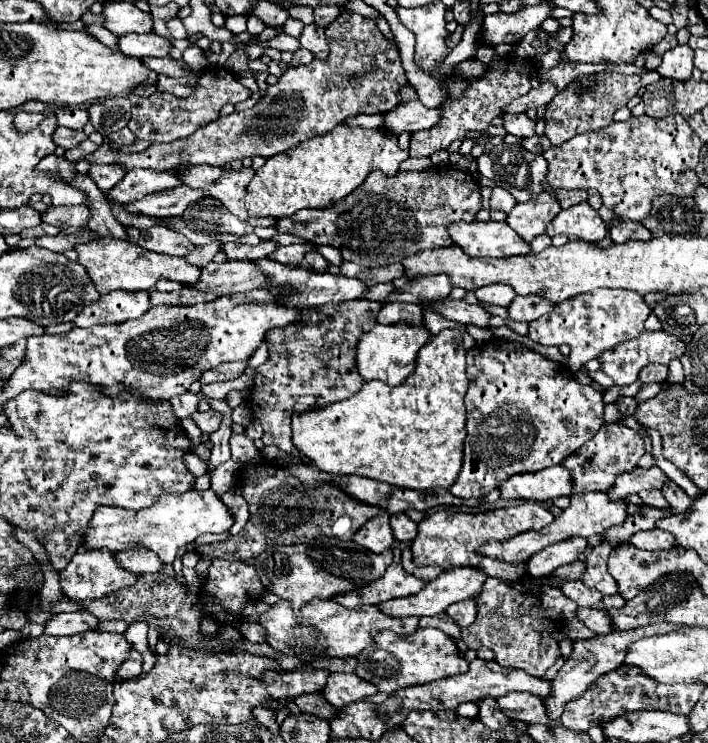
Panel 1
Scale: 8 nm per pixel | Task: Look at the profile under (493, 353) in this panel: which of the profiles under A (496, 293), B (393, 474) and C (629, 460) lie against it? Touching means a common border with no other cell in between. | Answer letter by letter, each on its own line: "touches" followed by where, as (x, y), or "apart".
A: apart
B: touches (466, 418)
C: touches (583, 444)

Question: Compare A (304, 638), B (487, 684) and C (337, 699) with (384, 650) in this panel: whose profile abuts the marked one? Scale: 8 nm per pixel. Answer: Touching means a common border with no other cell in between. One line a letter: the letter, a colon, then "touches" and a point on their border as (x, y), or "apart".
A: touches (383, 631)
B: touches (430, 682)
C: touches (367, 680)

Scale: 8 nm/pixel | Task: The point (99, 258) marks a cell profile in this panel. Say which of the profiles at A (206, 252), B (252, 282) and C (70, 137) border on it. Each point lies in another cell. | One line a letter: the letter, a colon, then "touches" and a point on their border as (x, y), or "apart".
A: touches (192, 262)
B: touches (199, 278)
C: apart

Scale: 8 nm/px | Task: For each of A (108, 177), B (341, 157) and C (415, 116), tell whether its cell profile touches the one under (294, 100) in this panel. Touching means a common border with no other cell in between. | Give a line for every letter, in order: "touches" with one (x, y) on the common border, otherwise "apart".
A: touches (110, 163)
B: touches (305, 140)
C: touches (392, 108)

